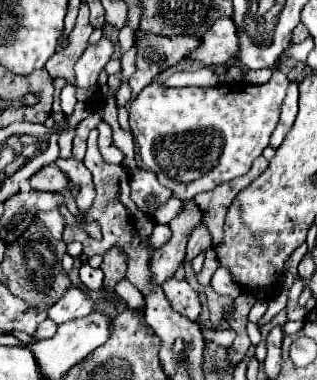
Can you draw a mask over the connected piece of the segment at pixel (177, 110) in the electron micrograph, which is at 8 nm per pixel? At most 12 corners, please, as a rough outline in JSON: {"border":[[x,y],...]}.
{"border":[[165,87],[129,103],[139,155],[191,201],[245,175],[287,91]]}

